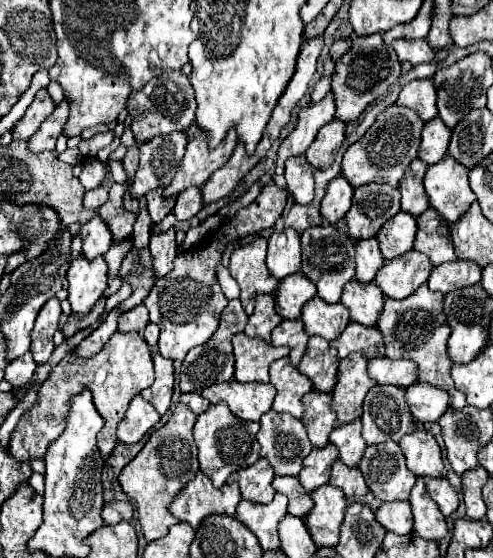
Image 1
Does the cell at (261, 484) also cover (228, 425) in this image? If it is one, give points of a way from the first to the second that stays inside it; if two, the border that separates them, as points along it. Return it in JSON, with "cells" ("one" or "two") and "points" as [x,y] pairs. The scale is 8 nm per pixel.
{"cells":"two","points":[[232,477],[236,472],[239,472],[241,469],[247,468],[249,467],[249,465],[254,465],[255,461],[258,461],[260,457]]}

